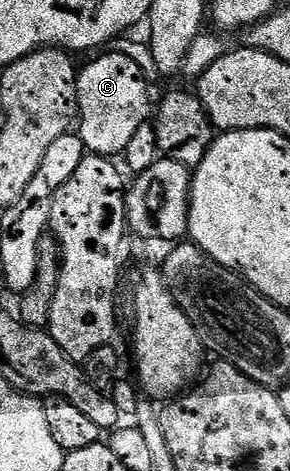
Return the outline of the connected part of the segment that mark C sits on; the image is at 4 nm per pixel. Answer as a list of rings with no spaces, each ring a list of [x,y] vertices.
[[[111,52],[111,54],[101,54],[102,53],[99,53],[97,55],[99,58],[96,59],[95,62],[88,63],[86,67],[83,65],[78,71],[78,117],[76,119],[76,133],[84,140],[84,144],[86,145],[86,149],[89,153],[101,154],[104,158],[113,159],[115,157],[114,154],[118,154],[118,156],[125,155],[128,143],[132,140],[133,134],[142,126],[147,125],[148,119],[152,114],[152,102],[150,106],[150,86],[146,83],[149,82],[147,75],[142,73],[140,64],[136,64],[136,60],[132,60],[128,56],[124,56],[123,54],[117,52]]]

